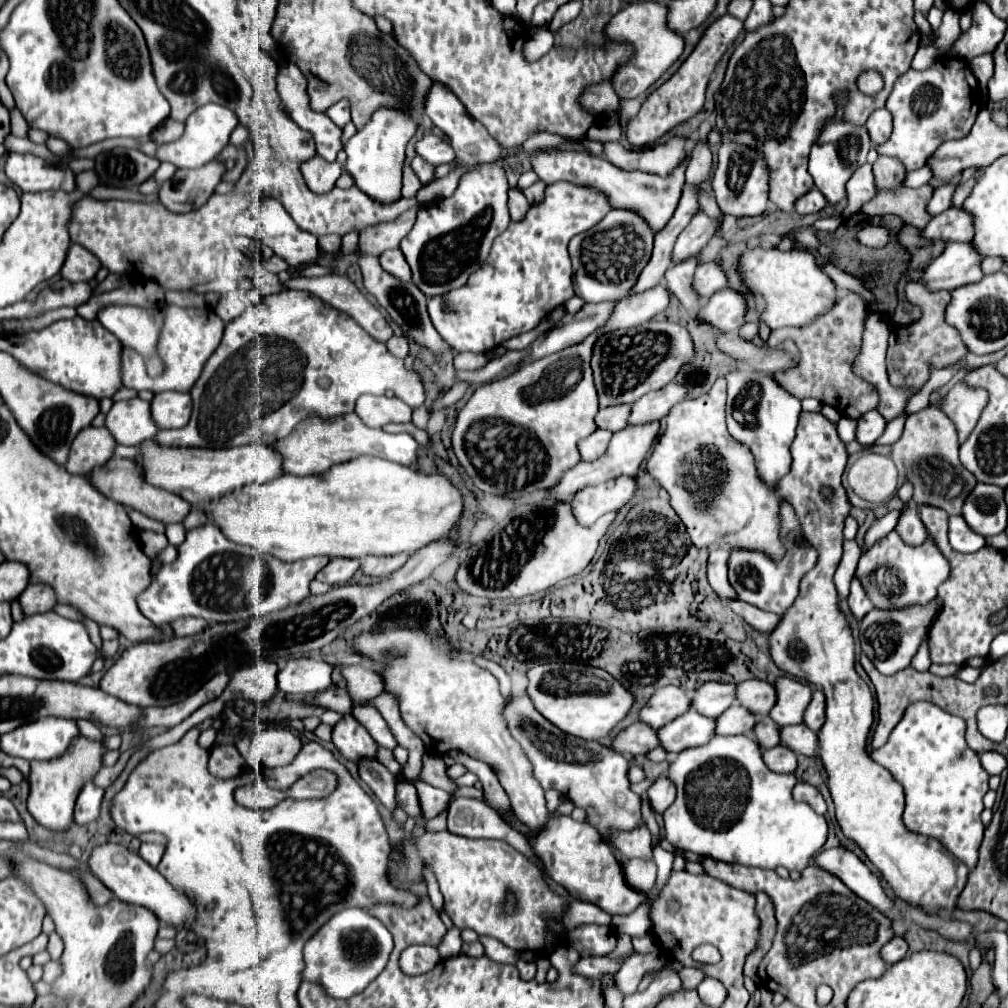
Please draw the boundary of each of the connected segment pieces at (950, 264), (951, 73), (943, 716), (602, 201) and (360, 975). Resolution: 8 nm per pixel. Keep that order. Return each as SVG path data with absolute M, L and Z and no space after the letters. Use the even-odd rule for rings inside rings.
M970 242L946 244L944 252L928 264L920 282L930 290L954 290L964 284L974 284L982 278L982 256L974 256Z
M940 56L932 68L924 72L908 70L904 72L894 86L886 106L894 116L894 130L888 141L874 145L879 155L896 157L904 164L906 170L918 170L930 158L930 152L938 144L954 138L968 136L976 114L980 112L982 98L968 98L978 90L978 82L970 72L964 60L952 56Z
M916 702L918 706L908 706L902 720L894 726L888 742L870 752L870 758L884 766L894 778L902 784L905 796L904 814L902 820L906 828L914 833L932 836L940 840L958 860L962 860L968 868L974 868L978 862L978 848L984 836L984 824L980 814L984 810L982 798L988 792L988 774L980 764L980 758L974 750L968 748L964 740L966 724L962 718L952 716L948 712L940 712L940 708L932 702Z
M572 182L548 184L544 200L540 204L534 204L520 222L510 222L506 232L502 232L494 240L488 260L476 272L470 274L464 286L428 300L430 319L438 334L452 346L454 352L482 354L518 334L536 328L542 322L542 318L548 316L550 310L554 310L560 302L566 302L574 296L572 266L568 256L570 238L598 224L608 212L610 212L608 196L594 186L576 186Z
M346 908L334 914L304 946L306 968L302 972L304 980L318 982L326 988L332 998L350 998L362 992L384 968L392 952L392 936L386 926L368 916L362 908ZM362 936L362 952L360 952Z

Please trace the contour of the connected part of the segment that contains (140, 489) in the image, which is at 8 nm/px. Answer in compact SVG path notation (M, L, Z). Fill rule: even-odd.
M110 458L110 462L94 468L88 476L86 476L94 488L102 494L106 494L110 500L114 500L116 504L122 504L130 510L138 510L138 512L144 512L144 516L148 518L154 518L158 522L164 522L164 524L172 524L172 522L182 522L184 516L192 510L192 504L182 500L180 496L172 494L172 492L166 492L166 490L160 490L160 488L154 488L150 484L144 484L142 476L140 476L140 468L134 460L124 460L124 458Z

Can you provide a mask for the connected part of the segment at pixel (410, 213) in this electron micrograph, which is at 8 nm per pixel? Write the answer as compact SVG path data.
M414 206L414 208L406 210L402 216L398 216L392 222L380 222L380 224L364 228L360 232L358 248L362 248L362 252L372 254L372 256L380 256L384 250L398 248L400 240L412 230L412 226L416 222L418 208L420 206Z

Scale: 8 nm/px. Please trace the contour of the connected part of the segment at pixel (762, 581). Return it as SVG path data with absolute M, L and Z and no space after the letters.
M786 500L780 502L778 518L780 518L780 536L782 536L782 544L786 550L784 558L772 560L768 554L758 552L758 550L732 548L728 568L730 568L730 584L738 592L740 600L744 600L756 608L762 608L766 612L774 612L774 614L782 616L794 604L794 600L798 596L800 580L804 578L806 572L810 572L814 568L814 564L818 560L818 552L802 540L798 518L794 514L794 508Z

